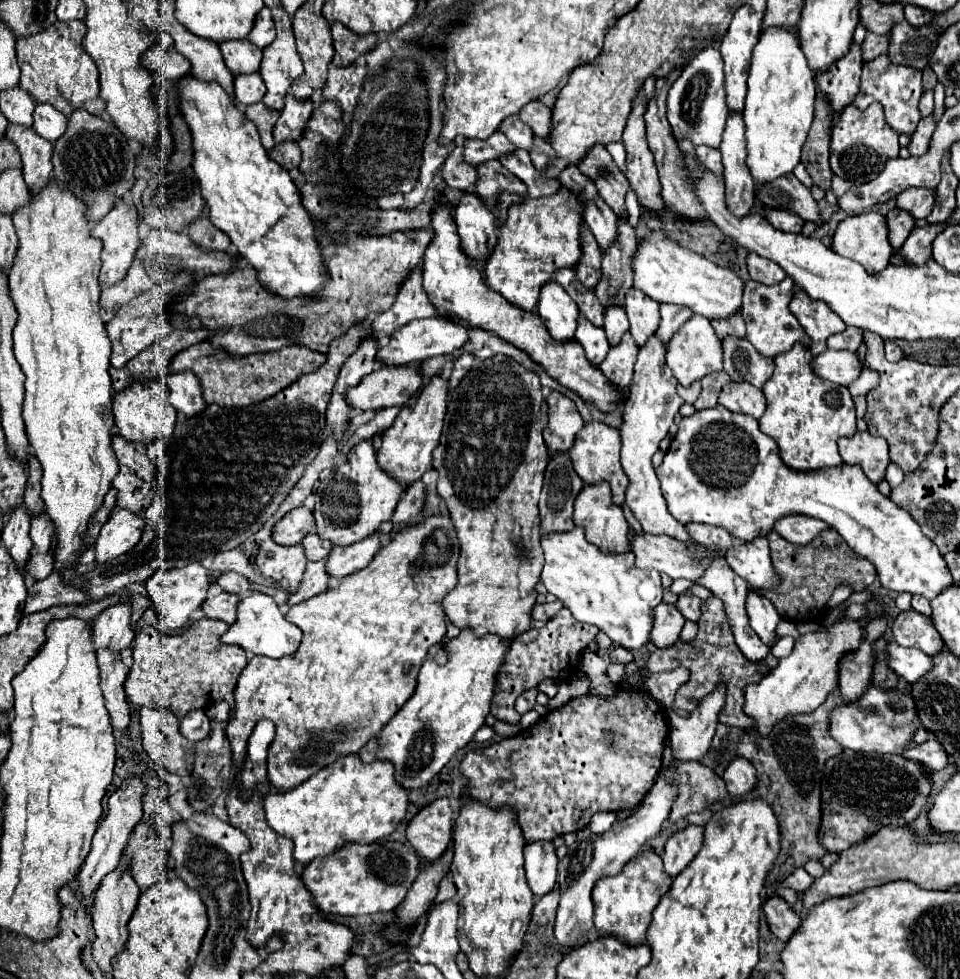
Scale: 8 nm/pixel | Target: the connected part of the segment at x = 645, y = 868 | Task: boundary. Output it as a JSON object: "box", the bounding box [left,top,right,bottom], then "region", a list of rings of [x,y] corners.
{"box":[592,850,672,946],"region":[[[642,850],[634,856],[618,876],[600,878],[592,890],[594,902],[594,926],[600,936],[614,936],[624,944],[638,946],[646,938],[646,930],[652,920],[652,910],[660,898],[670,890],[672,878],[664,872],[662,858],[654,850]]]}

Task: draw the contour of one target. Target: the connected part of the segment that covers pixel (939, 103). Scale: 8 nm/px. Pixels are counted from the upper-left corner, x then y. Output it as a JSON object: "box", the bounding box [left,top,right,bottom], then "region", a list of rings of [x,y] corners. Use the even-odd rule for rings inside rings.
{"box":[932,82,944,122],"region":[[[938,82],[938,86],[934,88],[934,112],[932,112],[932,116],[938,122],[942,118],[942,114],[944,114],[944,88]]]}

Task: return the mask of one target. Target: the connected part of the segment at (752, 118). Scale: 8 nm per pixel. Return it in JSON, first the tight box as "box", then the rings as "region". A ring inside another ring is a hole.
{"box":[742,30,814,192],"region":[[[766,30],[766,34],[760,34],[750,62],[748,94],[742,112],[746,126],[746,166],[754,178],[756,192],[770,180],[792,172],[800,162],[802,144],[814,120],[814,100],[814,74],[798,46],[796,32]]]}

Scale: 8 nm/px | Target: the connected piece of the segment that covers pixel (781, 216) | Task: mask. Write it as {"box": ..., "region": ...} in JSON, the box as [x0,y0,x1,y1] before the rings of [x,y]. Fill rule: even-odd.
{"box":[766,210,802,232],"region":[[[768,210],[766,212],[766,220],[782,232],[800,232],[802,230],[802,220],[796,214],[790,212],[782,212],[782,210]]]}

